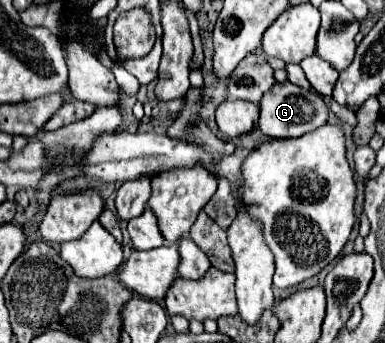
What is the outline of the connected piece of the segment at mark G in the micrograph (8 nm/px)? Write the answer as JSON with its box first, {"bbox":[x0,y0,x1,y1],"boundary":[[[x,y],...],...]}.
{"bbox":[259,81,329,139],"boundary":[[[289,81],[275,83],[261,99],[259,103],[261,117],[259,117],[259,129],[263,135],[271,139],[285,139],[285,137],[301,137],[305,133],[311,133],[319,127],[323,127],[329,119],[329,107],[323,101],[323,97],[315,89],[303,89],[299,85],[293,85]]]}

